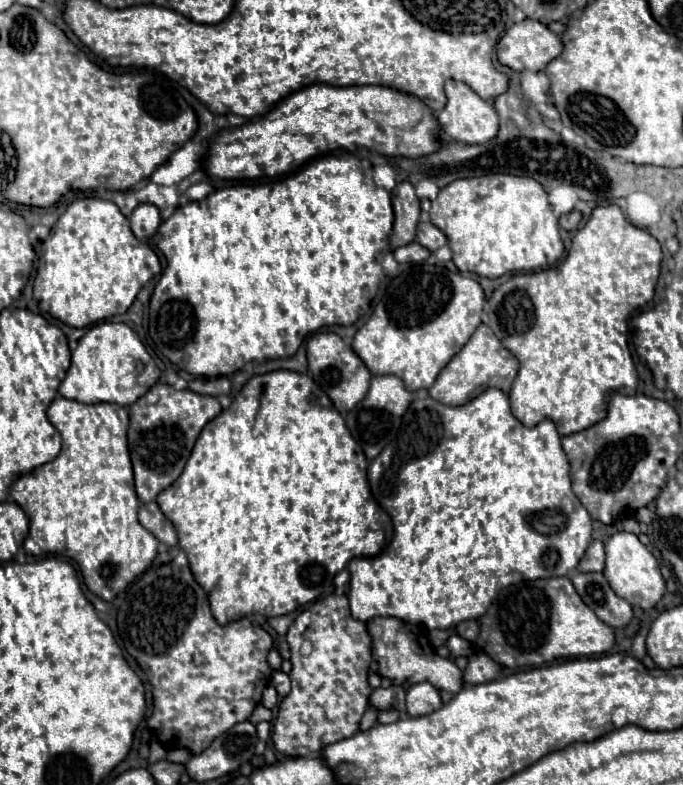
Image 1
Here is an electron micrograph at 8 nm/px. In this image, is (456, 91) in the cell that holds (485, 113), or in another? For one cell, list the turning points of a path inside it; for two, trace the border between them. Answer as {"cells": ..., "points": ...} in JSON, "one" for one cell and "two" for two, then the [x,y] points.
{"cells":"one","points":[[469,101]]}

